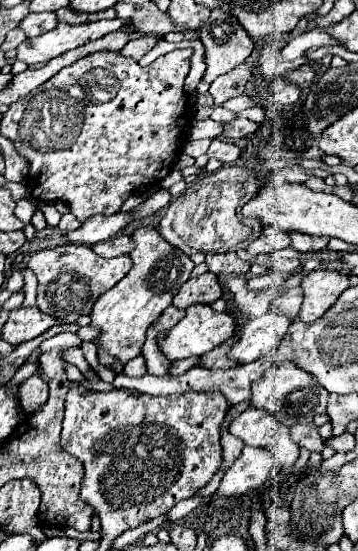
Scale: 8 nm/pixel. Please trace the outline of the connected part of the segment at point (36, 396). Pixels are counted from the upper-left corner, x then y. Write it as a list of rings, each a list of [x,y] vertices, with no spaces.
[[[36,370],[30,378],[26,378],[20,384],[20,404],[24,406],[24,410],[30,414],[30,410],[38,410],[38,406],[42,406],[42,402],[46,402],[48,398],[48,384],[42,378],[40,370]]]

